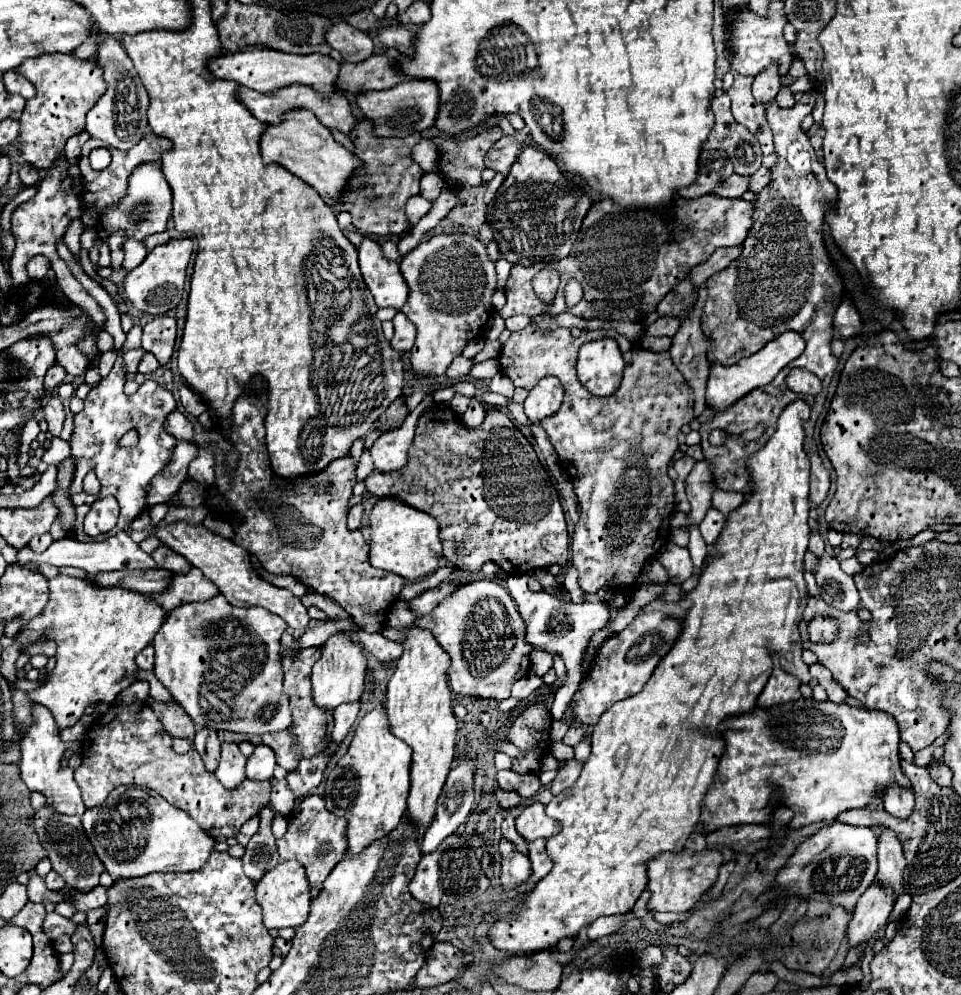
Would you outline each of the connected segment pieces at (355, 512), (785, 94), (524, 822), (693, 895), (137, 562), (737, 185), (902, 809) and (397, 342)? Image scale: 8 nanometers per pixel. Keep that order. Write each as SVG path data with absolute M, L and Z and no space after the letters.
M355 505L349 511L349 519L347 519L347 527L349 529L359 529L361 525L361 517L363 517L363 505Z
M782 86L777 94L776 101L779 107L783 107L783 109L789 109L789 107L793 107L793 103L795 103L795 99L793 99L793 93L789 91L788 86Z
M531 803L517 817L517 831L525 841L549 839L559 833L559 821L549 819L545 815L545 807L541 803Z
M679 851L679 853L663 853L651 863L647 863L647 875L649 875L649 885L647 889L651 891L651 899L647 903L649 911L689 911L703 893L707 893L715 881L717 873L721 867L721 853L719 851Z
M125 531L113 535L113 537L107 537L105 541L91 541L91 543L81 543L77 539L61 539L61 541L53 541L49 545L49 549L45 553L33 553L29 547L23 547L19 549L17 553L19 557L19 565L25 567L27 563L35 563L35 565L43 565L43 563L49 563L49 565L55 565L55 567L63 567L63 565L69 565L69 567L77 567L77 569L85 569L85 573L91 573L91 575L97 575L97 573L103 573L103 571L135 571L135 569L157 569L157 563L151 559L151 555L147 555Z
M731 175L729 179L725 179L719 187L715 187L715 193L713 195L723 195L723 197L741 197L745 191L747 191L747 183L749 183L749 177L743 177L743 175Z
M893 783L883 795L883 805L885 805L885 811L891 813L893 817L907 819L913 811L913 805L915 805L915 797L913 797L911 787L901 787L901 785Z
M401 311L395 315L393 325L395 325L395 335L391 339L391 347L401 353L411 351L411 347L415 343L415 325Z

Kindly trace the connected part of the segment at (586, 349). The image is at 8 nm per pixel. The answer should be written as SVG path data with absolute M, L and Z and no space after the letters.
M615 339L589 341L579 349L577 377L597 397L607 397L619 389L623 377L623 357Z

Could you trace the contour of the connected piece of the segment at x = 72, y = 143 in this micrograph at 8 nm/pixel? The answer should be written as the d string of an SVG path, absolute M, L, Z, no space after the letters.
M84 131L83 133L75 135L67 140L64 151L68 161L71 164L76 164L78 162L76 159L81 155L81 148L89 138L90 136L88 133Z

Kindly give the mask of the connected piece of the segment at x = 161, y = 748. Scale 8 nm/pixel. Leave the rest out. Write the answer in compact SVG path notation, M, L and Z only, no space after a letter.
M135 703L135 707L127 707L127 709L109 709L107 715L97 717L91 727L87 729L87 735L83 739L83 749L81 749L81 757L83 763L75 769L75 781L79 783L81 791L83 791L83 803L85 807L97 807L101 805L107 795L119 787L119 785L135 785L135 787L147 787L153 789L155 793L159 793L167 803L183 809L185 813L189 813L189 817L193 821L197 821L197 825L211 837L235 837L241 829L241 825L245 821L249 821L251 817L255 817L261 809L261 805L269 799L271 787L269 781L251 781L245 779L241 783L239 789L235 791L227 791L213 773L209 773L199 757L197 751L187 751L185 755L177 755L171 749L173 737L167 735L167 731L163 729L163 725L159 723L159 719L155 717L155 713L151 711L151 707L147 703Z

